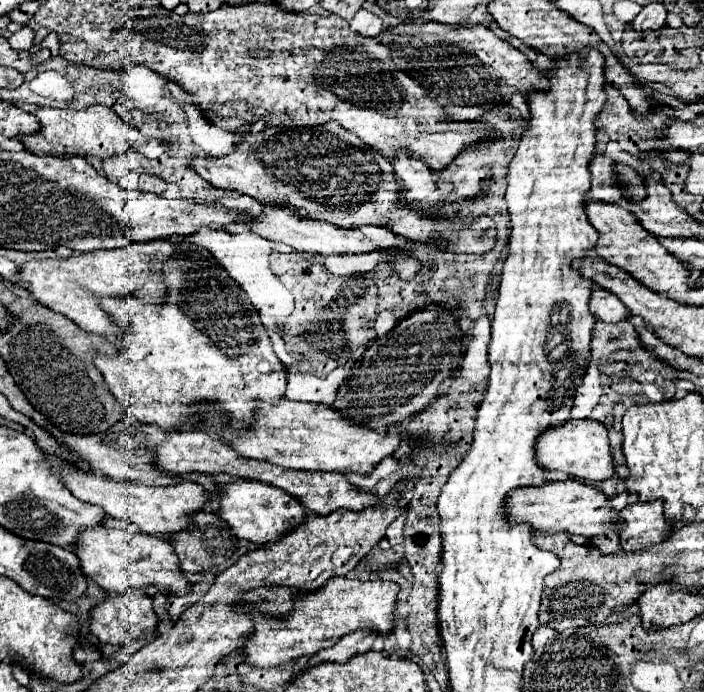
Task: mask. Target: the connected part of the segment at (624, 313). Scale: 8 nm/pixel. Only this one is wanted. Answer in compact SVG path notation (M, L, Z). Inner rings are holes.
M596 288L592 294L590 310L592 314L596 314L596 318L610 324L618 324L622 320L628 320L630 316L630 310L620 302L620 298L616 298L616 294L608 290L596 290Z

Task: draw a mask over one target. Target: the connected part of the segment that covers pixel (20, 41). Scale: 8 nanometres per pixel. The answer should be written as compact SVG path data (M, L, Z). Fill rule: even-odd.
M22 26L18 32L10 36L10 46L16 50L30 50L32 44L34 44L34 30L28 26Z

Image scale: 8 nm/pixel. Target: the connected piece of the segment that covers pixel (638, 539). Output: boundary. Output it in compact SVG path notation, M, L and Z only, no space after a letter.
M662 500L628 504L620 514L626 522L620 530L620 544L626 552L660 544L674 532L674 524L664 516Z

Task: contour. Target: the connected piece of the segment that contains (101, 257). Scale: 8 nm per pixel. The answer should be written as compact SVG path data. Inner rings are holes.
M166 240L130 242L128 246L116 250L92 250L76 252L68 258L30 260L16 272L16 280L26 282L30 286L30 294L42 306L64 314L66 318L82 326L82 330L104 336L120 336L120 326L116 326L116 322L110 322L110 318L100 310L98 298L136 294L138 298L156 302L166 292L166 286L162 284L162 278L158 274L162 262L168 260L172 254L174 248Z

